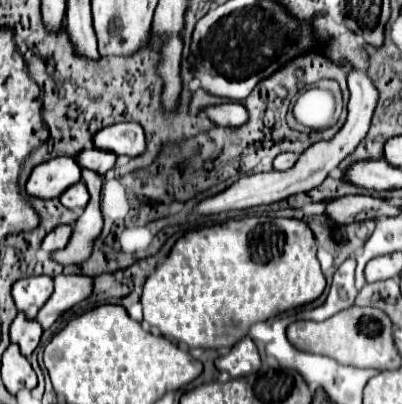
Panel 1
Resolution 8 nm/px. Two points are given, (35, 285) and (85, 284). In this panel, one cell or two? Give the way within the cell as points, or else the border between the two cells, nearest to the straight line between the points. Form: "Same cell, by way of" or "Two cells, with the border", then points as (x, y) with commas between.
Two cells, with the border (36, 319), (36, 316), (38, 315), (40, 308), (42, 308), (42, 306), (46, 304), (48, 298), (50, 298), (52, 292), (54, 291), (53, 278)

